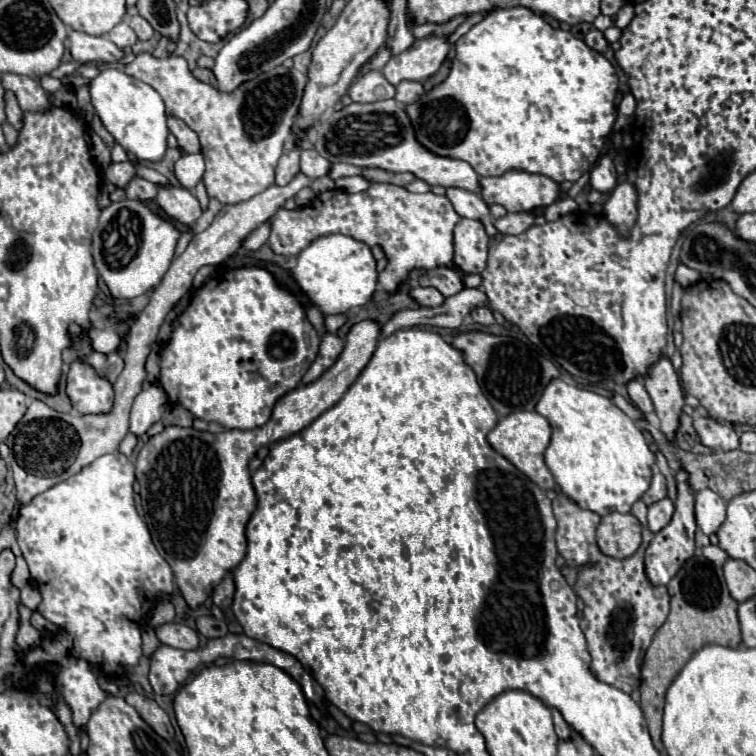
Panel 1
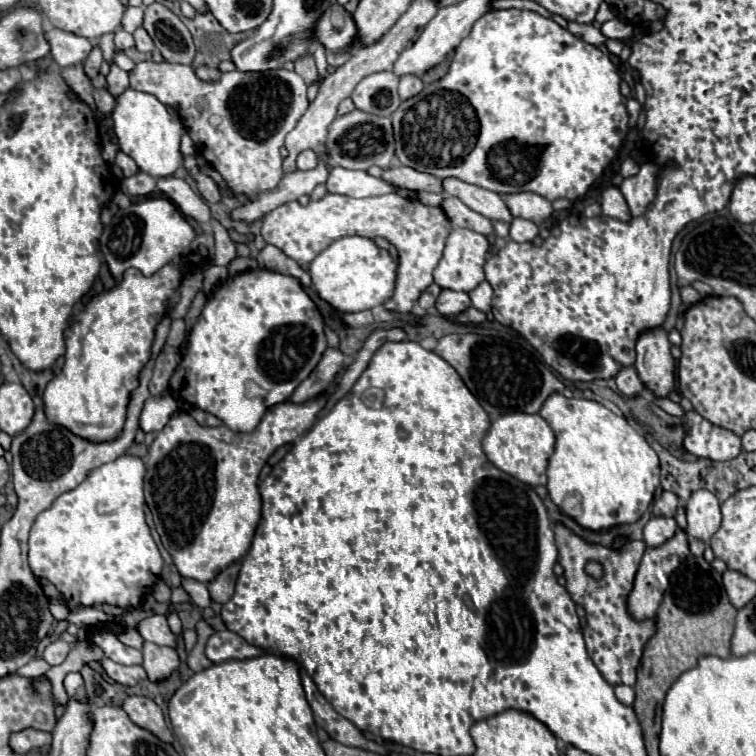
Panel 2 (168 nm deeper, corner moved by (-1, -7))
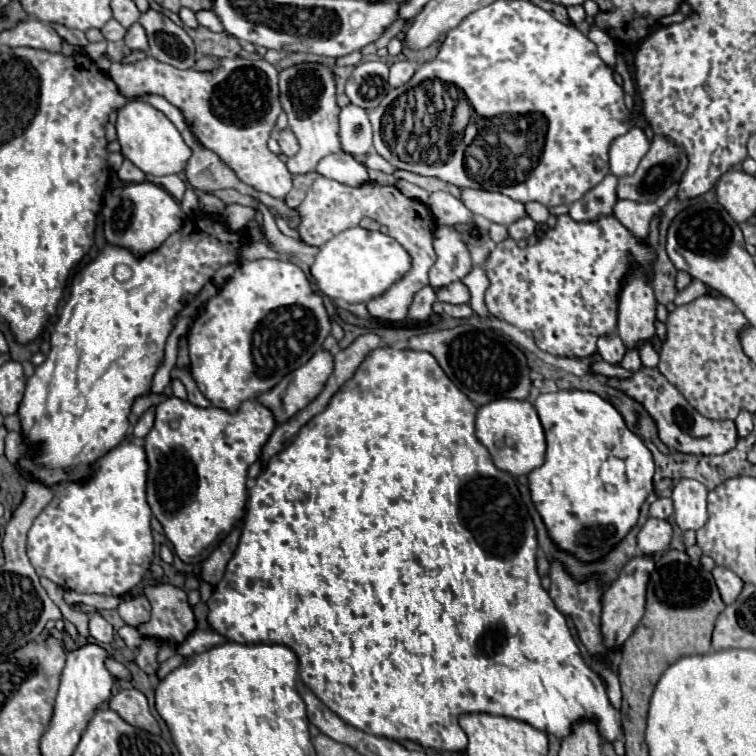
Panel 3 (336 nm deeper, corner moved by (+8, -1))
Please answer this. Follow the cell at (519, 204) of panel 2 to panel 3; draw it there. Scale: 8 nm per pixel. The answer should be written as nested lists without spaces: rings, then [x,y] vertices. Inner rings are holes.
[[[528,202],[526,204],[526,212],[528,212],[528,216],[536,222],[536,224],[546,224],[546,220],[548,220],[548,208],[546,206],[542,206],[542,204],[538,204],[538,202]]]

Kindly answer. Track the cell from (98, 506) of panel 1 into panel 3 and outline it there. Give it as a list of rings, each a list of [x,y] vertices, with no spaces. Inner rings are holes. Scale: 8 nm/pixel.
[[[124,442],[94,464],[94,472],[84,484],[60,484],[52,502],[38,514],[28,532],[26,552],[36,574],[46,576],[54,584],[80,594],[122,596],[140,584],[154,554],[154,540],[150,530],[152,510],[146,502],[146,478],[148,460],[144,448],[134,442]]]

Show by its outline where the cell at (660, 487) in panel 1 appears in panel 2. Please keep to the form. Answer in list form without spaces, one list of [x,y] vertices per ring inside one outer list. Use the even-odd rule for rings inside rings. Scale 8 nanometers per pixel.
[[[661,492],[659,498],[653,502],[651,512],[655,516],[675,516],[677,504],[679,504],[679,498],[673,492]]]

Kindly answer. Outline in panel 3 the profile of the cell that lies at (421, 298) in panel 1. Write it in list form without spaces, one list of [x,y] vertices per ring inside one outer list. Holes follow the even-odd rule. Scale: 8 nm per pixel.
[[[452,282],[450,286],[440,288],[436,292],[436,298],[440,302],[448,302],[448,304],[468,304],[470,302],[470,290],[462,282]]]

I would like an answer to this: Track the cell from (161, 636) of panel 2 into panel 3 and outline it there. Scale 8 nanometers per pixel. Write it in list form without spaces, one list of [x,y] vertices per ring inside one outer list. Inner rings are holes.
[[[134,596],[132,600],[120,602],[118,604],[118,614],[122,616],[122,620],[130,626],[138,626],[142,622],[146,622],[150,618],[150,604],[146,600],[146,596]]]

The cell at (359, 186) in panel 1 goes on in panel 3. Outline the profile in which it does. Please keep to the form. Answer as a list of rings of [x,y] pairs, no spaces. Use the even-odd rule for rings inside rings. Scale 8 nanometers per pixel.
[[[336,152],[336,154],[324,156],[318,162],[316,172],[326,178],[338,180],[342,184],[350,184],[350,186],[362,186],[362,184],[370,182],[366,168],[354,156],[350,156],[346,152]]]

